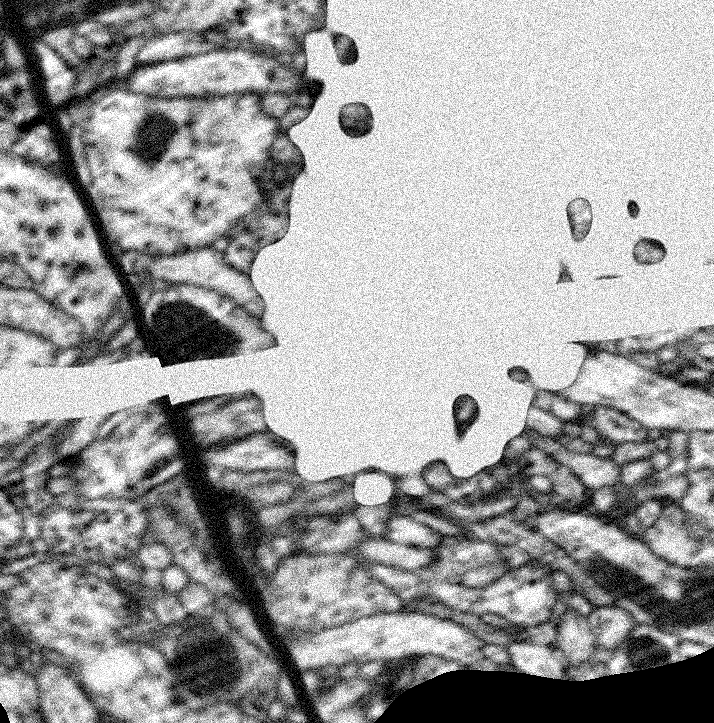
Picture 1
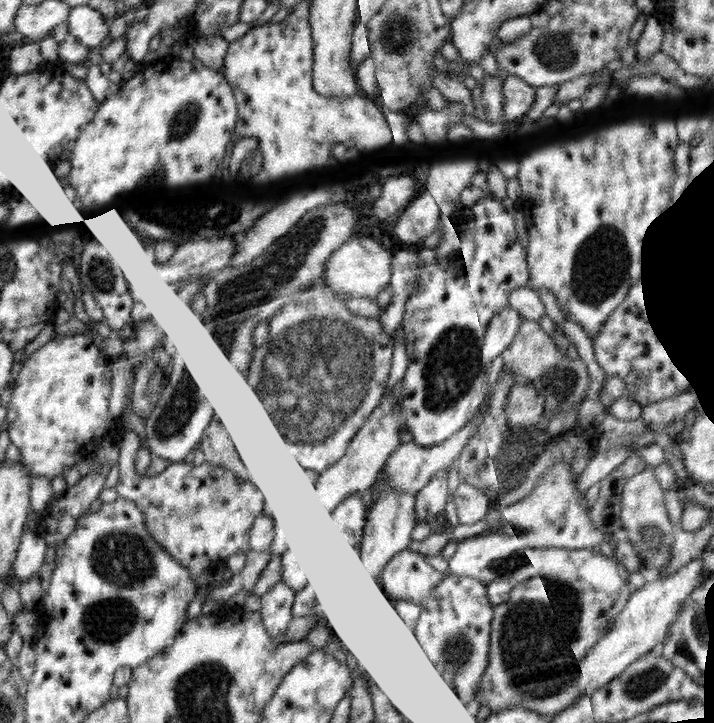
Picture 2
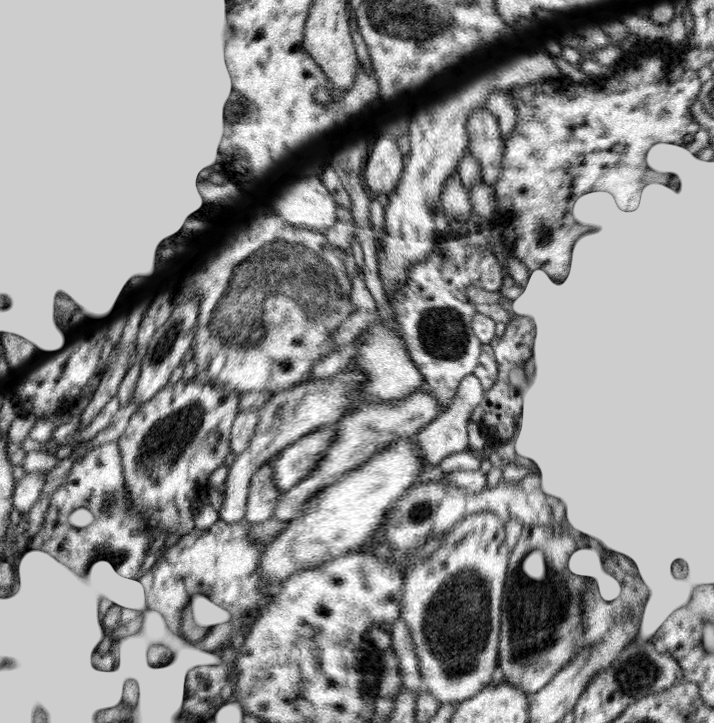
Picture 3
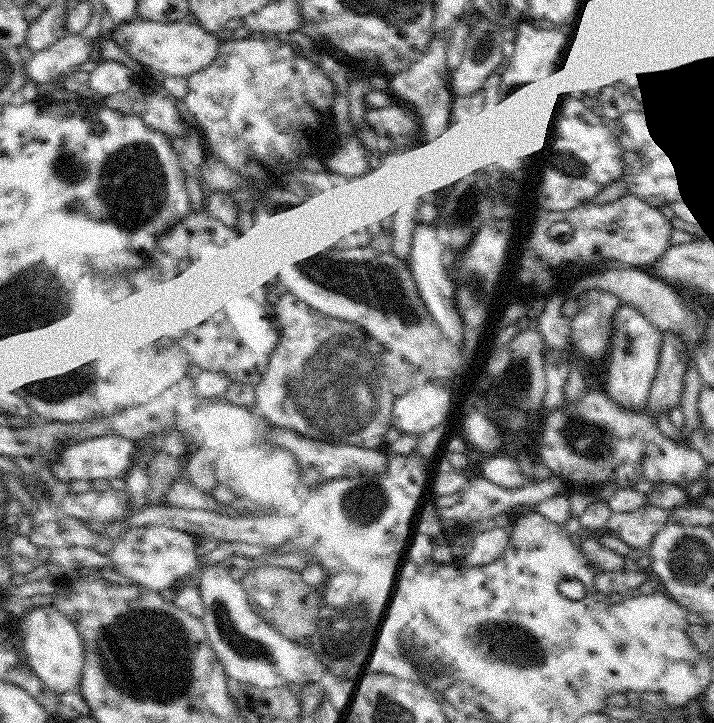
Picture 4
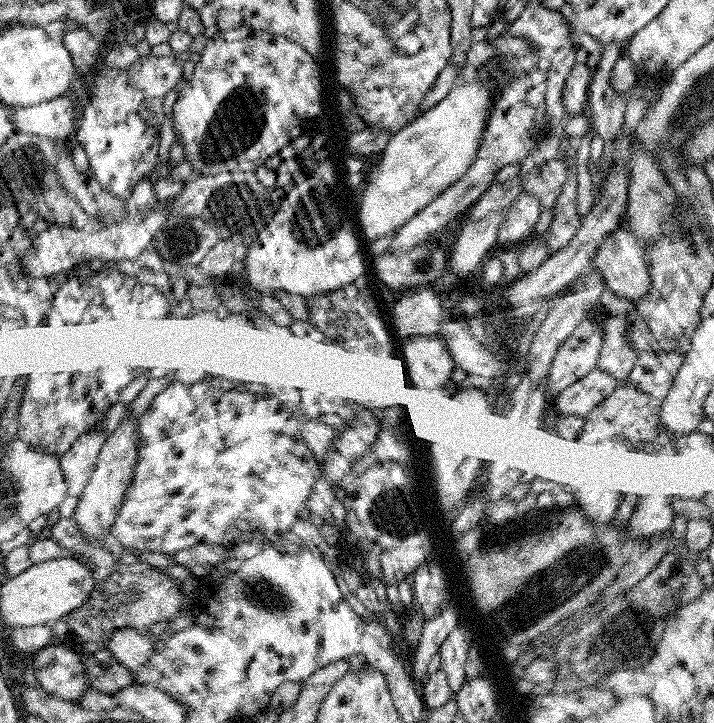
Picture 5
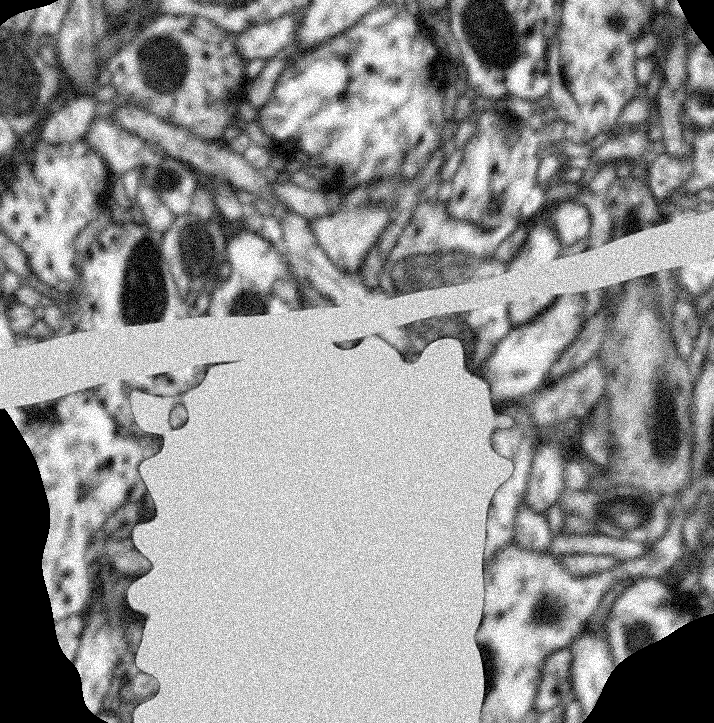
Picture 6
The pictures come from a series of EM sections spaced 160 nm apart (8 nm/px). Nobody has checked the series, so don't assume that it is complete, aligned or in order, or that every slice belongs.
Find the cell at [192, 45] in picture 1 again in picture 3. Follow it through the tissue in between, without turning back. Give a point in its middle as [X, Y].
[19, 343]

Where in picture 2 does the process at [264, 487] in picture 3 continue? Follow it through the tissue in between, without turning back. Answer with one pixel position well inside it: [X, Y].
[276, 608]

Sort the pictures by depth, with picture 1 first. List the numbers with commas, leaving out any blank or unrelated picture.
1, 5, 6, 4, 2, 3

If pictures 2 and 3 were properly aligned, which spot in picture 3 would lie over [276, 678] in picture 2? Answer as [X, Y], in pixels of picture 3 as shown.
[283, 577]

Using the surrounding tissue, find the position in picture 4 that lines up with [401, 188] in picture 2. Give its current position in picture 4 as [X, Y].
[470, 415]

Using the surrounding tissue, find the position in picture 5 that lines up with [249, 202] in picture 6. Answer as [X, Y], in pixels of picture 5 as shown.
[241, 286]

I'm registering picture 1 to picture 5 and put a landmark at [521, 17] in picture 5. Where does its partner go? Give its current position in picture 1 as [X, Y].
[691, 392]

